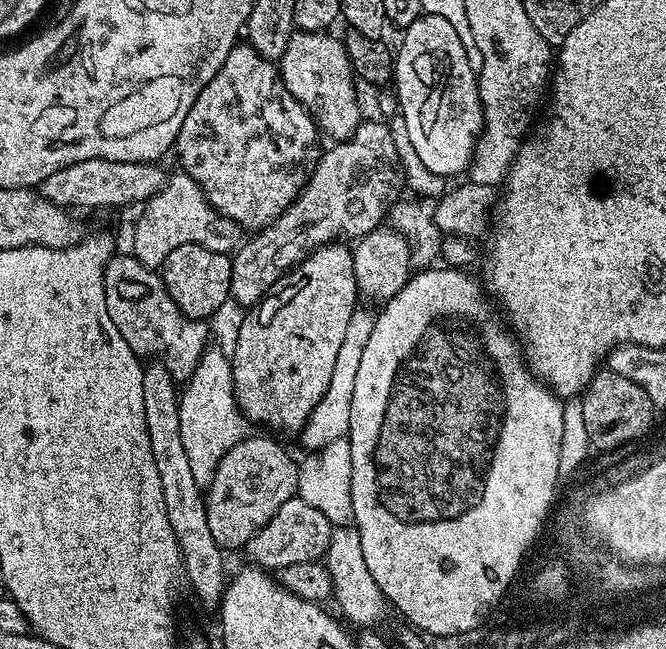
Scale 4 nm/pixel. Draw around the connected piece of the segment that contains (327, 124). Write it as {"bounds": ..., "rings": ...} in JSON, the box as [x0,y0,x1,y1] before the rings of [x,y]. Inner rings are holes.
{"bounds":[278,31,362,142],"rings":[[[293,31],[280,55],[278,67],[286,90],[308,109],[317,129],[323,135],[325,132],[329,141],[339,142],[356,133],[356,127],[362,122],[360,104],[356,101],[358,77],[353,72],[343,39],[335,40],[328,32]]]}

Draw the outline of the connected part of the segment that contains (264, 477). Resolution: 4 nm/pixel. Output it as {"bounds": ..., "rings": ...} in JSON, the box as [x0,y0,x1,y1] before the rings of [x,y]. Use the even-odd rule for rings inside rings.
{"bounds":[204,434,300,550],"rings":[[[249,434],[239,440],[218,462],[212,483],[207,485],[204,496],[206,518],[211,521],[210,534],[223,550],[243,549],[278,514],[278,506],[297,495],[300,466],[271,435]]]}

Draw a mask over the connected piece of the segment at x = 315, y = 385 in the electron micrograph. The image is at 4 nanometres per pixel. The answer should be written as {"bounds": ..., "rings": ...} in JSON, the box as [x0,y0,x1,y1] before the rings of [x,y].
{"bounds":[230,242,360,433],"rings":[[[333,242],[324,244],[321,248],[315,250],[308,257],[297,264],[290,273],[290,279],[281,283],[279,287],[268,293],[263,300],[257,304],[251,305],[244,316],[244,321],[240,324],[240,329],[236,332],[236,345],[230,348],[230,359],[232,362],[232,385],[234,386],[234,398],[238,402],[240,412],[244,419],[253,425],[265,424],[273,433],[276,432],[296,432],[299,433],[307,424],[308,419],[312,417],[314,406],[322,400],[330,382],[334,378],[334,370],[338,362],[338,350],[342,346],[342,341],[346,338],[346,329],[350,326],[350,318],[356,313],[358,307],[358,297],[360,296],[360,287],[356,284],[356,275],[354,274],[354,258],[352,257],[352,248],[344,242]]]}

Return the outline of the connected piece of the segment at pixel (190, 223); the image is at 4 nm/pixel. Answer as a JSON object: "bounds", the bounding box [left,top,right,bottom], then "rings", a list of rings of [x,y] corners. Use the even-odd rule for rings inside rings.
{"bounds":[130,170,242,269],"rings":[[[176,170],[173,176],[171,173],[165,179],[162,190],[145,200],[139,212],[140,217],[132,228],[130,252],[147,268],[163,269],[166,258],[170,258],[170,253],[178,250],[178,246],[197,244],[206,246],[206,250],[232,254],[242,243],[240,225],[215,212],[198,182],[194,182],[194,178],[183,170]]]}

